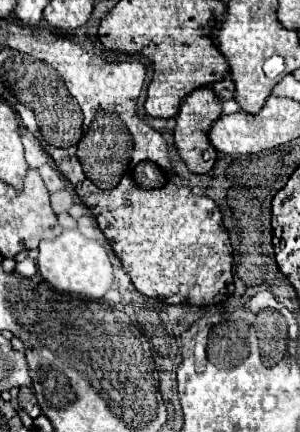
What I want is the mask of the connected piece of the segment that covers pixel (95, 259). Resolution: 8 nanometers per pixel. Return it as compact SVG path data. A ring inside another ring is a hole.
M63 230L57 238L43 240L39 244L37 268L39 268L41 276L57 290L81 294L81 296L93 298L93 300L103 298L105 292L113 284L113 268L111 268L105 246L101 246L97 240L85 238L79 230Z

